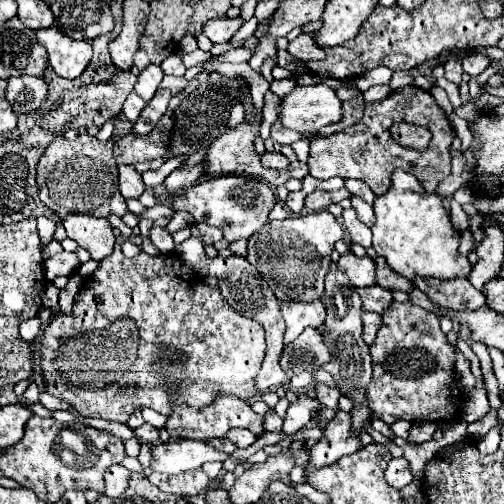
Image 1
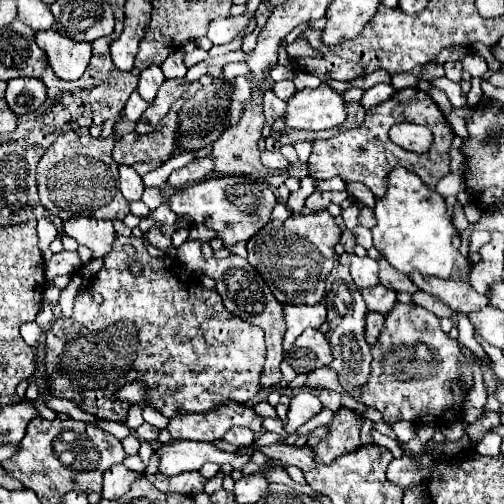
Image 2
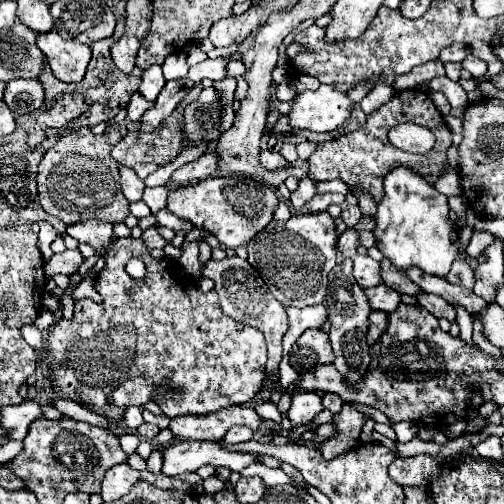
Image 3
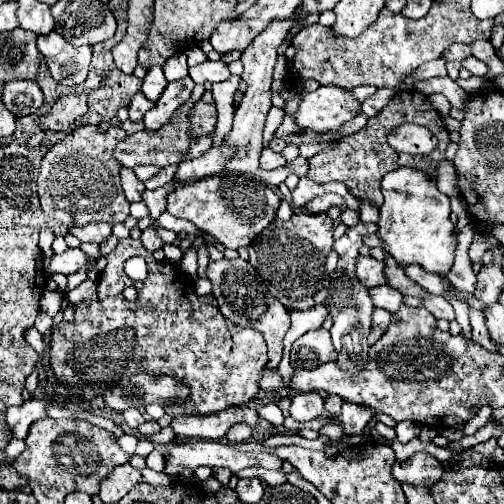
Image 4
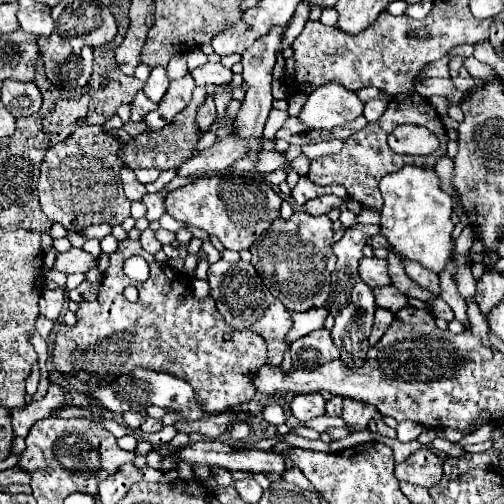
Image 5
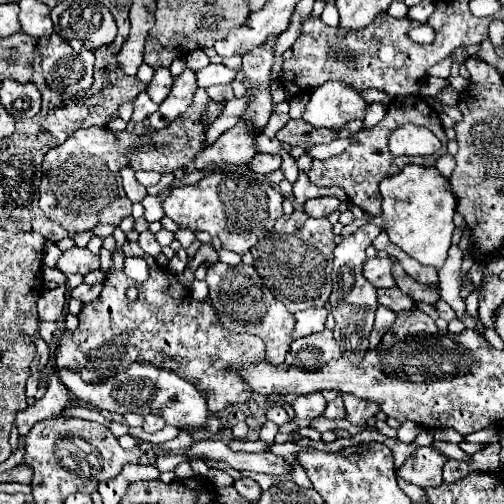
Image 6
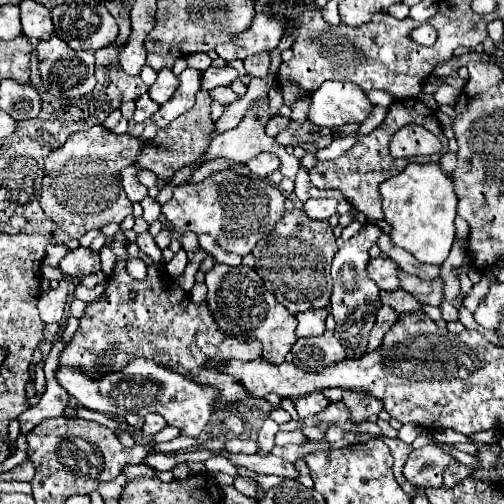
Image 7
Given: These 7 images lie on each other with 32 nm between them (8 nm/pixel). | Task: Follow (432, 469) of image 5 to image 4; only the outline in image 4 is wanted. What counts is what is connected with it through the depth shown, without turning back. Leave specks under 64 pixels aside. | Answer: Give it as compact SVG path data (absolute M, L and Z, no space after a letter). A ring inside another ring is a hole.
M418 452L414 456L410 456L408 460L396 460L392 464L392 476L394 480L398 480L400 484L412 484L412 486L430 486L436 480L440 480L442 474L442 464L426 454L426 452Z

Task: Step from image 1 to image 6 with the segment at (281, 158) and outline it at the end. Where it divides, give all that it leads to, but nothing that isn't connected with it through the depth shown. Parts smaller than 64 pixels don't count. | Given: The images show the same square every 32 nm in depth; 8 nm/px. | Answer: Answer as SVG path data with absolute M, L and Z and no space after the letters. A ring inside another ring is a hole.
M260 152L260 154L256 154L252 158L252 170L258 172L258 174L270 174L270 172L278 170L280 164L282 164L282 158L278 154L264 154L264 152Z

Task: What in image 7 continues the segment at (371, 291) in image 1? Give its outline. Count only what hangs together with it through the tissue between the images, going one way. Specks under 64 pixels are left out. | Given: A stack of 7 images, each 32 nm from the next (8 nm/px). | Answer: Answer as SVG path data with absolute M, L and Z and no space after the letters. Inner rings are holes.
M380 290L380 302L396 312L420 310L420 302L416 302L416 298L408 296L404 290Z

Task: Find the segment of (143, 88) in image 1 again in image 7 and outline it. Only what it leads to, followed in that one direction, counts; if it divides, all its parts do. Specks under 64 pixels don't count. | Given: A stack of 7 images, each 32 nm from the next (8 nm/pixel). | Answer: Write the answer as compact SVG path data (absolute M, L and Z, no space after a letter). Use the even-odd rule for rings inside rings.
M162 68L158 72L156 82L148 88L148 94L156 104L164 104L164 100L168 100L168 96L172 96L176 84L178 84L178 78L172 74L172 70Z

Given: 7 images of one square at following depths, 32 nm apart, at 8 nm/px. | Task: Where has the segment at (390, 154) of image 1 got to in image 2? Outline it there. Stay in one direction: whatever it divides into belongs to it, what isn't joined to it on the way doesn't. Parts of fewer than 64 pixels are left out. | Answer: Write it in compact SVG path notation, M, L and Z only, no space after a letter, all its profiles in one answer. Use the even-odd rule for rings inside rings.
M404 88L404 90L398 90L396 94L392 94L386 102L370 108L370 112L366 112L364 122L358 128L346 130L328 140L314 140L312 154L308 158L308 168L310 168L310 176L316 180L330 180L334 176L340 176L344 182L350 182L350 180L364 182L374 192L374 196L380 198L386 192L388 174L394 168L402 166L402 168L418 174L426 182L426 186L434 190L438 180L450 172L450 154L448 152L452 146L452 138L454 138L452 128L446 122L440 108L434 104L434 100L418 88ZM396 122L416 122L416 124L428 126L434 134L434 142L432 142L430 150L426 154L414 154L414 152L408 152L400 146L396 146L388 138L388 130Z

